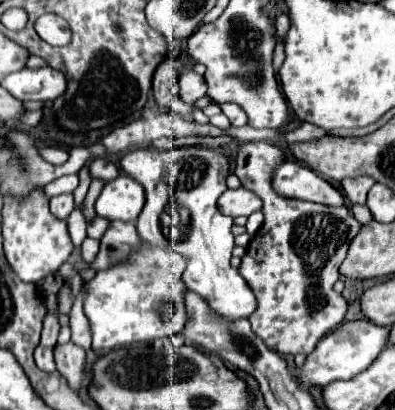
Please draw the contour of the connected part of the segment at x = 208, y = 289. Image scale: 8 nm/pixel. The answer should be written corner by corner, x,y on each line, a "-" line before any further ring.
154,146
128,152
122,158
122,170
138,180
146,190
146,204
136,220
136,228
140,238
150,242
152,246
172,248
186,258
188,274
182,274
184,284
190,290
196,290
204,300
226,318
248,318
252,308
256,308
256,298
252,290
246,286
244,278
230,266
230,252
234,248
234,234
232,234
232,218
224,216
216,208
218,196
226,190
226,176
228,176
228,160
222,152
204,148
204,146
184,146
178,150
158,150

